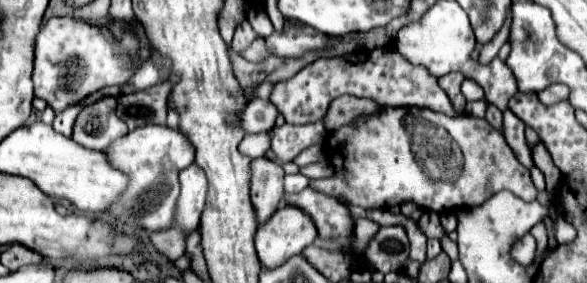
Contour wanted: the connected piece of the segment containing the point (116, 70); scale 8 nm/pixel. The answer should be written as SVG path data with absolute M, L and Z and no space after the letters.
M52 18L42 24L40 34L36 36L36 64L32 76L34 92L38 98L44 98L54 112L62 112L106 86L128 82L142 64L134 54L136 50L136 32L126 24L124 34L118 36L118 44L112 46L90 22L76 18Z

